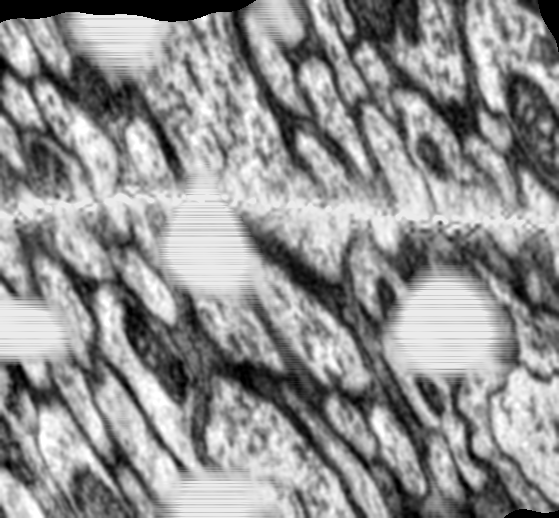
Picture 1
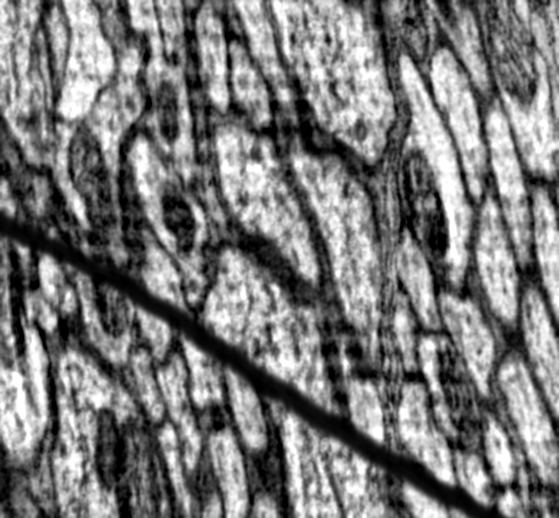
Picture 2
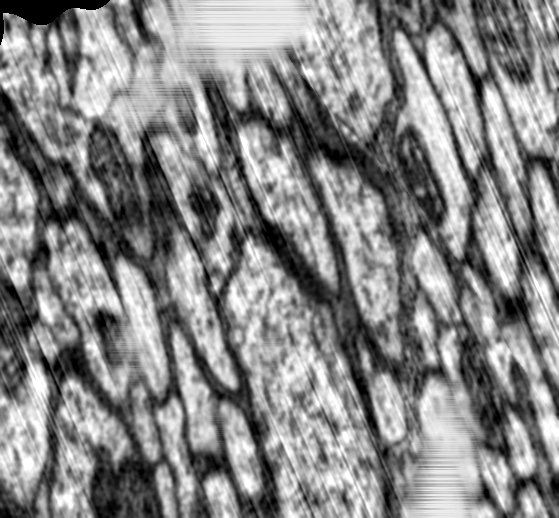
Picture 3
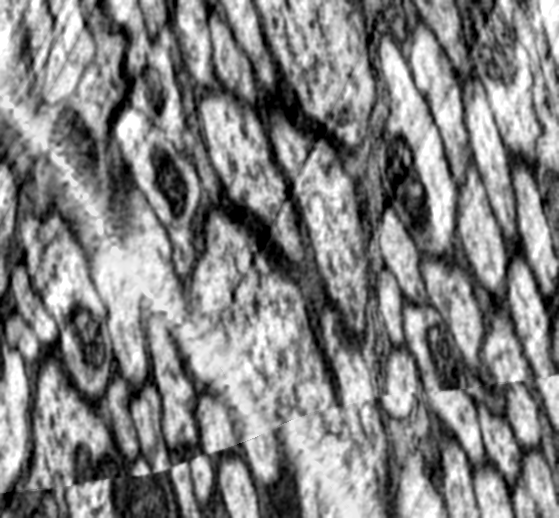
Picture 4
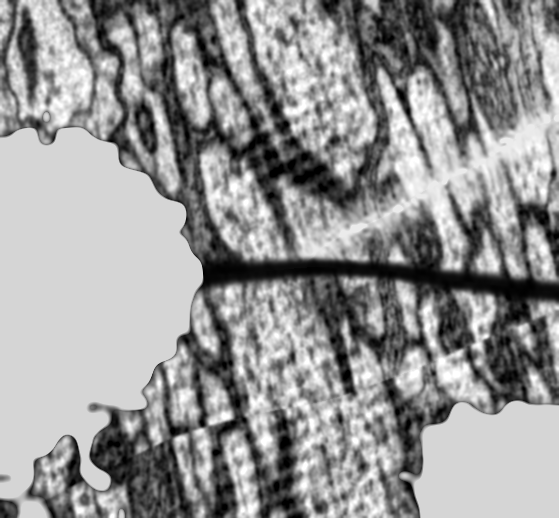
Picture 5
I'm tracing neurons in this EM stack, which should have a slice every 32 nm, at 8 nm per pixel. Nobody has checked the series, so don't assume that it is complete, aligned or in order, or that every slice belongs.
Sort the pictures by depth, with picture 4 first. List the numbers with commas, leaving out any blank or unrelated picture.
4, 2, 3, 5, 1

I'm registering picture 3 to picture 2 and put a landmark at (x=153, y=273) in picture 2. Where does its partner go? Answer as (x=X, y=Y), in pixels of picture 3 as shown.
(x=177, y=261)

